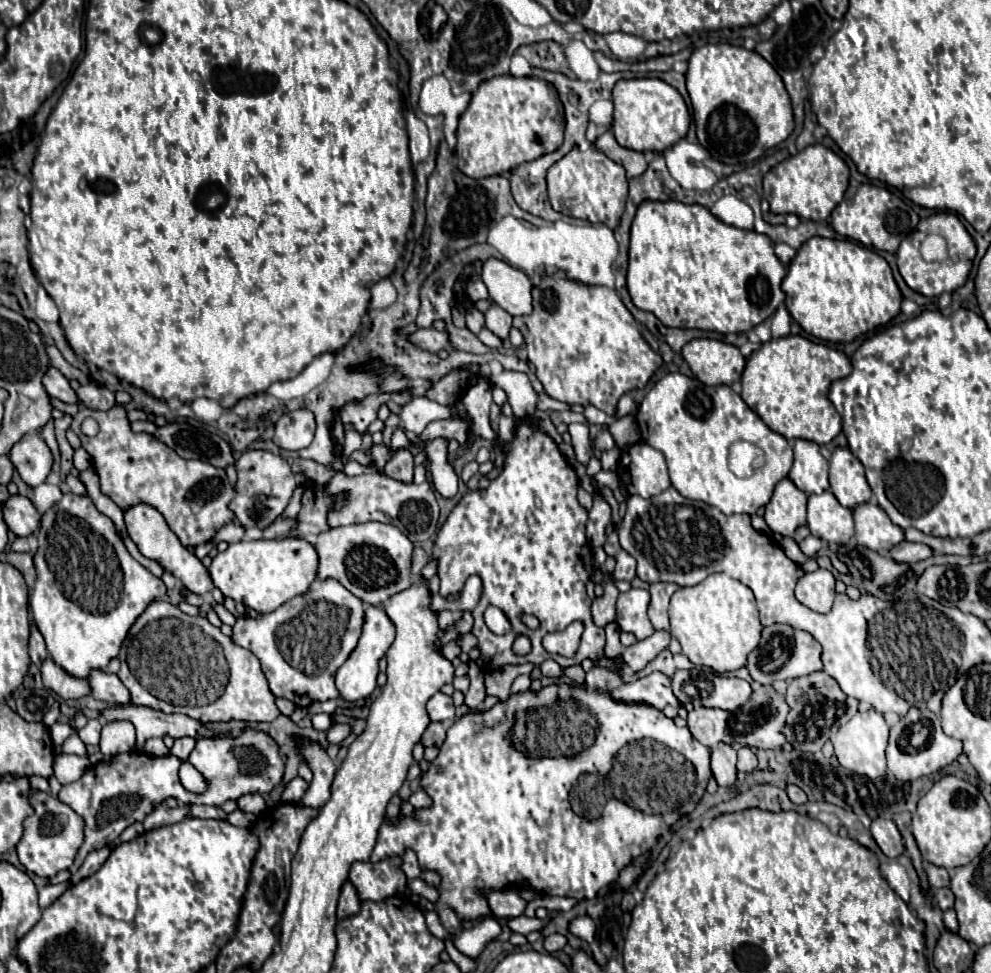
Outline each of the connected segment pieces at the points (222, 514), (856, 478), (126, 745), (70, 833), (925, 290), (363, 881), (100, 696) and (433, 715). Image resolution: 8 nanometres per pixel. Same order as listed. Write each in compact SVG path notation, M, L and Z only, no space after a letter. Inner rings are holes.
M117 404L107 412L81 408L73 418L71 428L81 438L83 448L93 460L101 480L101 492L109 496L123 512L137 504L153 506L163 514L183 546L199 546L209 542L219 528L235 518L229 510L235 490L225 470L201 460L183 460L175 454L175 450L163 446L163 442L159 442L153 434L131 432L123 406ZM85 418L97 420L97 436L89 438L81 432L81 422Z
M837 448L829 460L829 482L835 498L845 508L871 500L871 488L865 480L863 464L849 448Z
M111 722L103 726L101 732L101 754L115 756L133 752L135 748L135 728L131 722Z
M35 794L33 806L35 814L25 822L25 832L17 846L17 854L27 872L33 872L41 878L51 878L73 864L75 854L83 844L83 820L51 794Z
M941 212L941 214L933 214L929 218L923 218L919 222L919 226L913 230L913 234L909 234L899 250L897 250L897 266L899 266L899 272L903 276L903 280L907 282L907 286L917 292L917 294L923 294L923 296L929 296L929 298L935 298L935 296L941 296L943 292L955 292L957 288L965 286L967 278L969 278L969 272L973 268L973 260L975 260L975 242L973 238L969 238L969 232L967 228L963 226L963 222L951 214L951 212ZM929 234L941 234L945 240L947 240L947 258L941 260L941 262L925 262L923 256L921 256L921 240Z
M401 856L383 858L379 862L355 862L349 870L349 882L357 888L361 900L383 900L401 894L407 886L401 864Z
M95 670L87 682L93 688L93 696L97 700L109 702L109 704L129 704L131 696L129 690L123 686L123 682L115 674L105 674L101 670Z
M437 692L429 702L427 702L427 714L433 722L445 722L445 720L455 720L455 706L453 698Z

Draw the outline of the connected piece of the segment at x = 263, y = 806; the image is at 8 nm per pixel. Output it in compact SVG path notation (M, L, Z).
M245 794L243 798L237 800L239 808L245 812L251 812L255 816L259 816L263 810L267 810L267 800L261 794Z

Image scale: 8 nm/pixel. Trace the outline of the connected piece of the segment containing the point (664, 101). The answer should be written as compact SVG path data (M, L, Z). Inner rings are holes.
M659 78L619 80L613 88L613 104L615 118L611 130L621 146L637 152L651 150L655 154L661 154L665 148L683 140L691 124L687 104L681 94Z

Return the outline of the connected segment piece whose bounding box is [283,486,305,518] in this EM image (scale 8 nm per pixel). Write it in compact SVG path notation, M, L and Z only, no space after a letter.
M297 486L297 488L295 488L295 494L291 496L291 502L287 504L287 510L283 512L283 516L285 516L285 518L289 518L289 516L297 516L297 514L299 514L303 492L305 492L305 488L303 488L303 486Z

